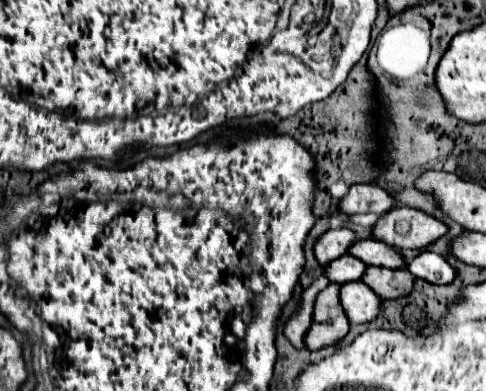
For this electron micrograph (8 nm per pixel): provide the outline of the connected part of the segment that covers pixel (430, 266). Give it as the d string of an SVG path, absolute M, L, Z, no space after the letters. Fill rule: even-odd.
M428 250L418 254L408 264L408 270L416 278L422 278L422 280L426 280L430 284L452 284L454 278L458 276L458 270L454 266L450 266L444 256L428 252Z

